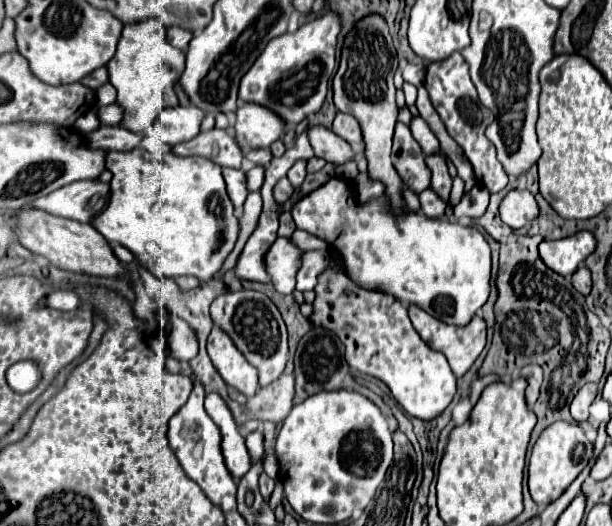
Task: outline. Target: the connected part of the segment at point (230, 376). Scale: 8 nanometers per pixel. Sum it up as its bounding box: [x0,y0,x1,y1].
[207,326,257,398]

